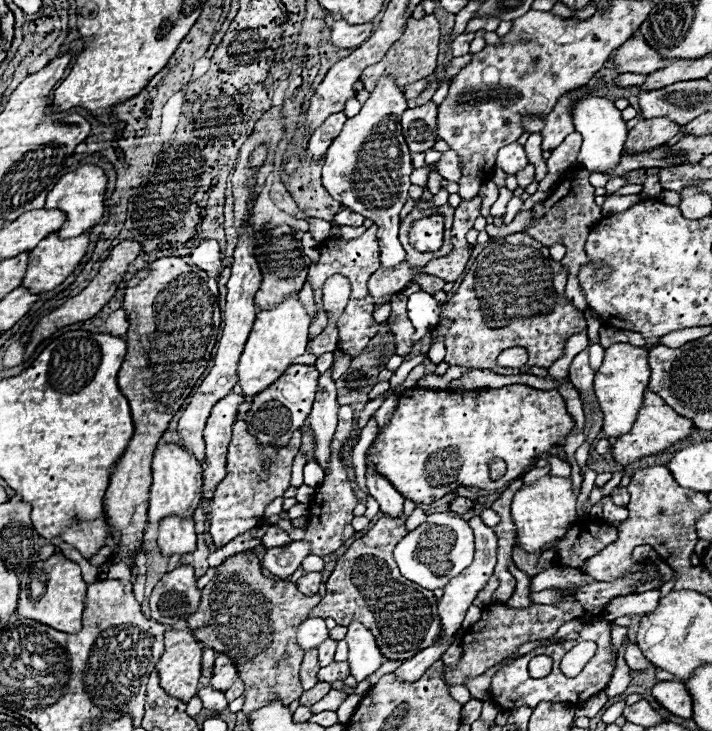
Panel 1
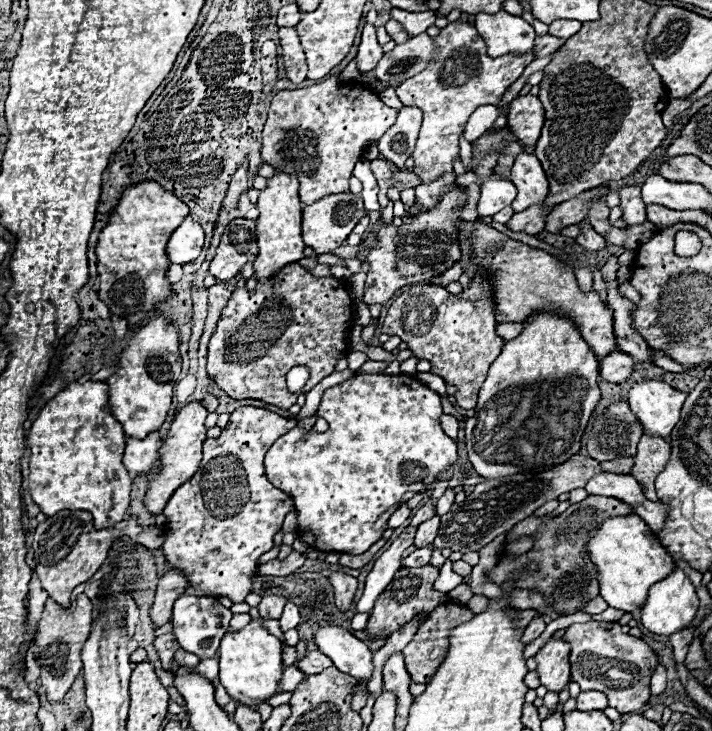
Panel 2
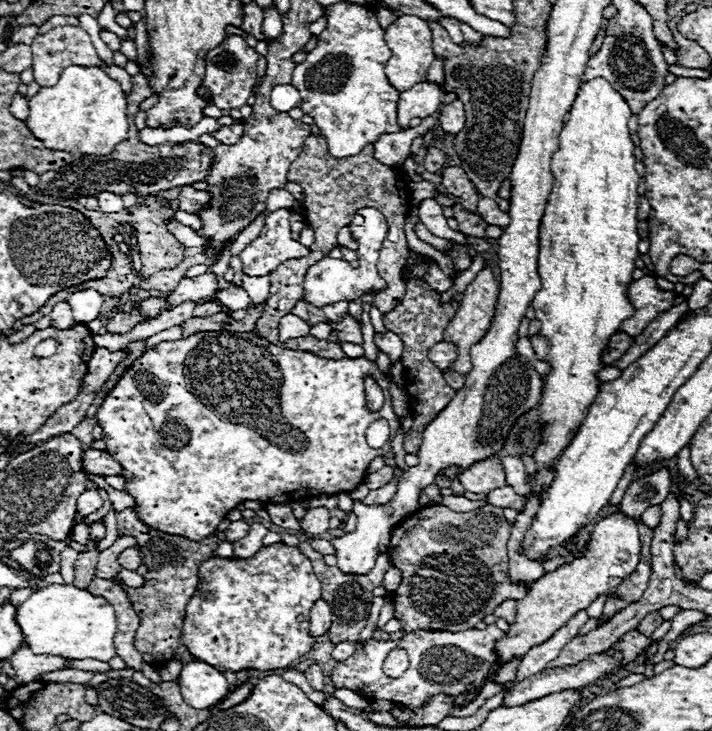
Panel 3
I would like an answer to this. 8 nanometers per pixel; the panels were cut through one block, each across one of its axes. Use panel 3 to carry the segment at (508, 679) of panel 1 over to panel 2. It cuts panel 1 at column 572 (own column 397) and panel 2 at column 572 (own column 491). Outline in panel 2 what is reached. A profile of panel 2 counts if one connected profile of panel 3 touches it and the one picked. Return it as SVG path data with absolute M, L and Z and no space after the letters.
M596 620L586 624L572 624L570 628L566 628L562 638L570 642L572 682L578 682L582 690L604 692L608 696L610 706L622 714L640 710L650 700L648 686L652 672L660 664L660 656L642 638L624 634L618 622L596 622Z

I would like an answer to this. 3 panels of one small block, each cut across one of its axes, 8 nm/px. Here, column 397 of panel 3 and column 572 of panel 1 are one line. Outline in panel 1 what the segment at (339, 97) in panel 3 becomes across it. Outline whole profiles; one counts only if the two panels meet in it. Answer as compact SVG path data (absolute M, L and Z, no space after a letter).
M582 86L582 88L566 92L564 96L558 98L554 110L544 116L546 124L540 130L540 134L542 134L542 150L554 150L554 148L558 148L564 142L564 138L576 130L574 124L572 124L572 104L576 100L580 100L582 96L586 96L586 94L596 96L590 90L590 86Z

